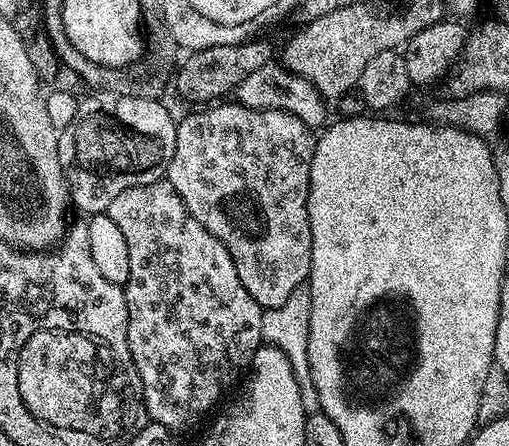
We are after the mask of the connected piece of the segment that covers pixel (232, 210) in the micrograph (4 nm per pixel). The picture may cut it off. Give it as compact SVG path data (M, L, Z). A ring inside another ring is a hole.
M226 103L199 108L202 109L199 113L190 113L183 121L181 118L177 122L176 151L170 160L168 180L173 185L174 190L182 197L182 202L186 204L190 214L213 237L223 241L226 245L226 250L234 256L234 261L238 264L238 273L242 276L242 282L248 291L248 295L252 295L252 299L256 299L256 303L261 305L263 310L275 309L285 303L288 295L292 295L297 289L303 288L310 276L312 231L310 230L310 216L308 215L308 195L310 194L310 164L312 163L316 137L312 129L306 126L301 119L293 117L290 113L283 113L281 109L250 109L239 103L232 103L232 105L222 104ZM214 133L230 133L230 137L234 137L234 133L242 133L242 145L238 145L238 149L242 149L242 161L246 161L246 165L250 165L250 173L242 173L242 177L246 177L246 181L242 181L242 185L238 185L238 181L230 181L230 173L226 173L226 177L222 177L222 165L226 165L226 161L218 161L218 157L230 157L230 165L234 165L234 157L238 157L238 153L234 153L234 141L230 141L230 145L226 145L226 141L218 141L218 137L214 137Z

